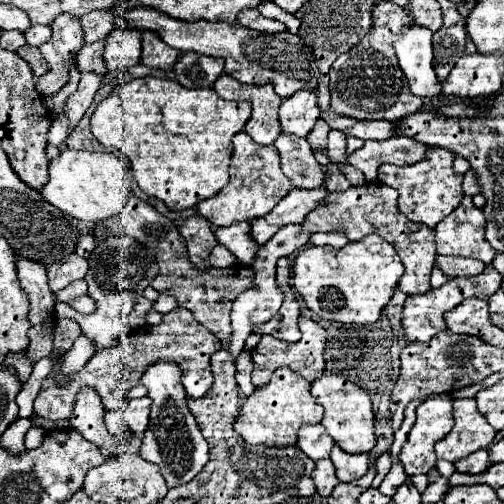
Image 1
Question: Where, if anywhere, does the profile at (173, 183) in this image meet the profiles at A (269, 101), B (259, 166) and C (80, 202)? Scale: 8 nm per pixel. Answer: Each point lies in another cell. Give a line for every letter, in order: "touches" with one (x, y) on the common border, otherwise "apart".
A: touches (236, 100)
B: touches (228, 170)
C: touches (123, 159)

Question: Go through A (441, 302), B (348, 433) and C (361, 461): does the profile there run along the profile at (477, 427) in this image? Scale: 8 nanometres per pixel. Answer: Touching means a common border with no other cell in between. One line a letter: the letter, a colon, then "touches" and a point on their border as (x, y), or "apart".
A: apart
B: apart
C: apart

